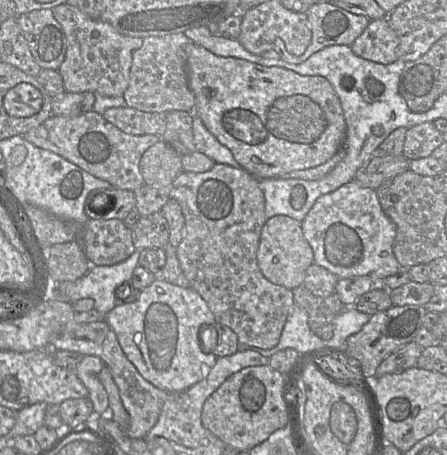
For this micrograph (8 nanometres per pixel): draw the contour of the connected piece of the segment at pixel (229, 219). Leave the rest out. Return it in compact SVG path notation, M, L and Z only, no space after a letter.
M215 163L206 172L182 171L171 185L170 198L181 206L185 228L184 237L177 247L177 258L181 269L195 289L206 301L216 321L231 328L238 336L239 343L261 349L275 347L294 305L293 291L271 283L262 274L257 260L261 232L267 221L265 197L259 180L244 169Z

